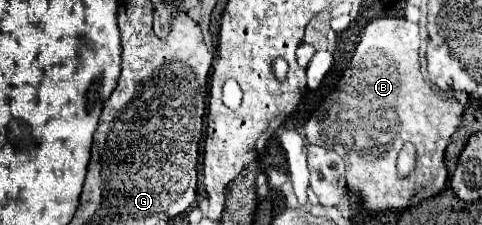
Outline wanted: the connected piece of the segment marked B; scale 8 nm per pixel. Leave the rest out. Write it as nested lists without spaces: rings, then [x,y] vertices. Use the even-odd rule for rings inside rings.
[[[404,17],[368,21],[336,89],[304,125],[310,143],[330,143],[344,157],[348,187],[362,195],[364,209],[414,207],[426,193],[434,195],[446,187],[444,151],[452,133],[460,127],[462,105],[454,97],[442,97],[424,81],[418,53],[420,35],[416,23]],[[406,141],[416,147],[416,167],[408,177],[400,179],[396,157]]]

